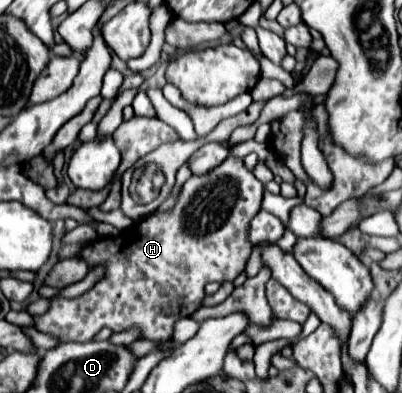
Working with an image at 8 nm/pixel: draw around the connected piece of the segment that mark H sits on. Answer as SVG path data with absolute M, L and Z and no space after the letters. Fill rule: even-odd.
M227 158L221 166L205 176L191 176L183 184L181 196L171 212L151 214L137 222L137 228L129 228L121 236L117 234L113 238L99 238L95 246L85 248L79 256L83 256L91 268L105 262L105 278L79 298L69 298L67 302L53 298L53 306L45 314L41 314L39 318L33 316L33 326L39 332L55 336L61 344L89 342L103 326L111 328L113 332L121 332L129 326L139 326L143 330L143 338L169 340L175 320L191 316L201 306L201 300L205 296L203 288L207 282L235 280L237 274L245 270L245 262L251 254L247 228L249 220L261 210L261 196L263 184L245 168L243 160L239 158Z

